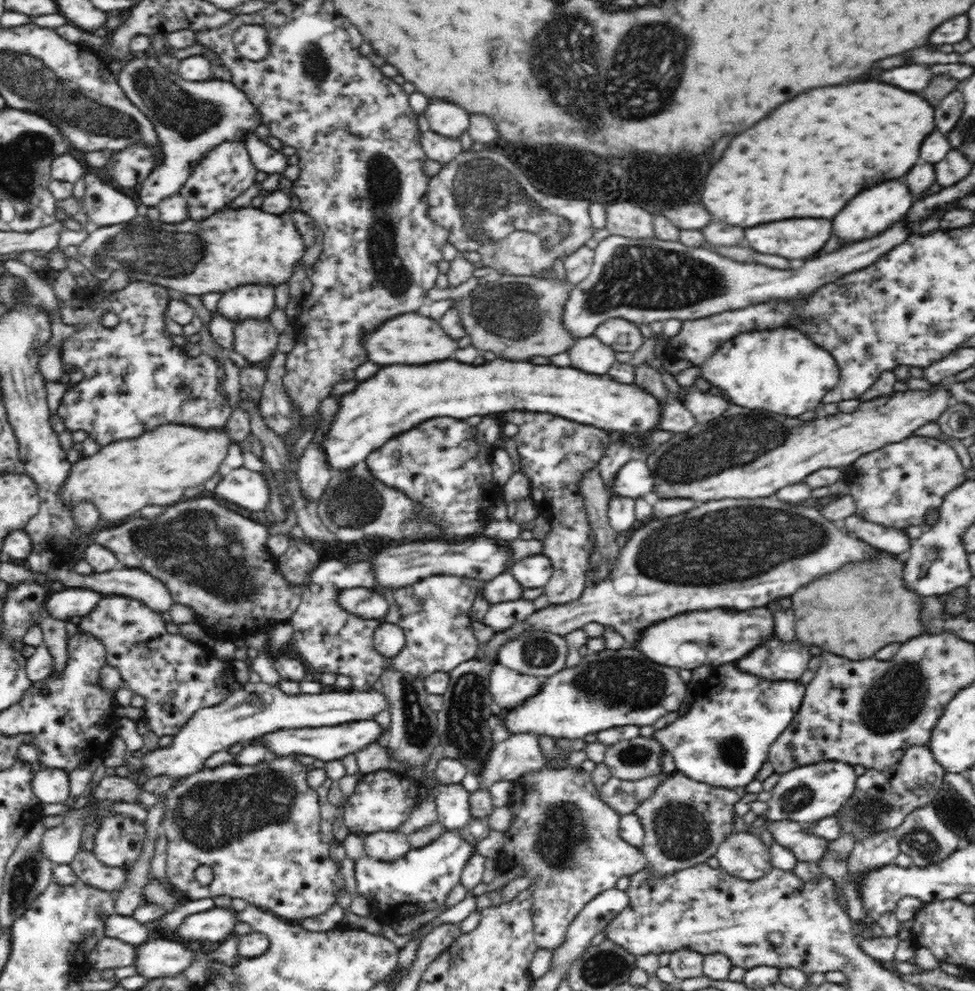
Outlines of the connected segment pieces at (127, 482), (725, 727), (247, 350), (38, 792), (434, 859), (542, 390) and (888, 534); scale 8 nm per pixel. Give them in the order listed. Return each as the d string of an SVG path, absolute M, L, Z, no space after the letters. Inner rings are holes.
M161 424L137 437L118 439L104 445L92 456L84 456L71 465L71 474L64 482L63 500L75 508L80 501L92 501L100 513L100 521L116 522L123 518L134 516L141 508L148 505L168 506L183 499L183 492L192 486L202 486L210 480L219 467L223 467L228 448L232 440L228 438L226 430L202 430L200 427L184 424Z
M734 663L723 664L714 668L712 674L704 681L707 688L698 698L695 706L690 707L670 725L655 731L653 737L670 752L680 773L704 781L716 787L742 787L752 780L768 762L769 746L783 733L792 720L796 710L804 700L805 686L798 680L780 679L770 681L748 672L741 672Z
M244 318L233 325L233 346L250 365L264 367L278 352L278 334L268 318Z
M43 768L40 772L34 775L31 782L32 790L34 794L41 800L42 804L64 804L65 800L71 796L69 776L65 770L60 768Z
M449 830L431 844L410 849L393 861L376 861L367 854L354 861L357 894L374 898L371 914L376 914L382 924L386 923L390 914L404 918L434 910L444 905L452 888L460 884L464 865L474 851L474 845L466 843L458 830ZM416 904L420 904L422 908L408 908Z
M500 358L482 364L462 364L456 360L440 360L424 366L381 367L366 382L359 382L352 392L339 398L339 406L320 442L327 464L332 464L334 470L354 468L358 462L365 462L368 454L381 447L388 439L415 427L419 422L429 418L452 417L464 419L469 416L486 416L492 412L527 411L528 413L550 413L595 426L605 431L620 432L628 435L638 435L646 438L650 432L657 430L662 404L642 388L632 384L620 384L608 374L594 374L576 367L560 367L556 365L536 365L529 361L510 361Z
M850 515L844 519L844 524L850 534L874 545L886 554L907 556L911 550L911 538L904 530L885 527L866 520L862 515Z

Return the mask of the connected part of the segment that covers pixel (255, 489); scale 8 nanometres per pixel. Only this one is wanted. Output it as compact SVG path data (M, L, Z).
M245 467L225 469L213 496L254 511L266 510L269 504L266 479Z

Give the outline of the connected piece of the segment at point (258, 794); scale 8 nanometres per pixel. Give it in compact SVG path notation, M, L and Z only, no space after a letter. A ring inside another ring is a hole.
M285 754L276 756L268 761L258 761L248 765L234 765L225 763L221 766L206 768L197 773L188 775L180 784L173 786L166 794L163 801L164 813L161 824L164 827L165 837L168 839L166 846L166 874L171 884L177 891L183 893L188 900L200 900L201 898L216 898L216 896L230 896L230 898L242 898L250 905L268 911L288 922L299 922L305 918L324 914L328 908L336 904L336 892L344 888L344 878L340 874L340 868L330 858L330 846L320 840L320 830L316 824L320 824L320 800L316 790L310 788L307 781L308 762L304 762L304 754ZM200 866L210 866L213 872L213 880L206 886L200 885L194 872Z

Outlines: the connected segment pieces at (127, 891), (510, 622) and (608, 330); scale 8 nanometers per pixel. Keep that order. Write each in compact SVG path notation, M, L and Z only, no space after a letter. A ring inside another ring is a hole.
M140 862L140 866L136 866L136 870L132 870L132 874L126 875L126 882L117 892L114 901L115 914L130 917L133 915L133 911L143 904L142 892L148 882L148 878L144 878L144 870L149 870L150 867L148 862Z
M523 598L512 599L510 602L491 605L481 622L500 633L527 620L534 612L537 610L532 601Z
M610 318L602 322L594 335L605 345L612 347L616 353L635 353L646 339L636 323L623 318Z

